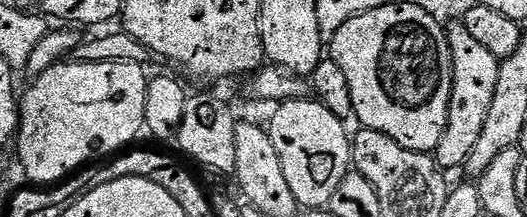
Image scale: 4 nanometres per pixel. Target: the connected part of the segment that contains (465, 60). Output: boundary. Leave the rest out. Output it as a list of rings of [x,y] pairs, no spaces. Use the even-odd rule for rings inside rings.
[[[455,23],[447,29],[447,42],[451,48],[451,102],[449,119],[445,135],[433,154],[440,169],[458,170],[469,159],[469,151],[477,144],[481,130],[485,128],[485,115],[489,115],[489,106],[493,103],[493,91],[497,91],[497,71],[500,58],[489,55],[486,47],[481,47],[473,35],[461,23]]]

